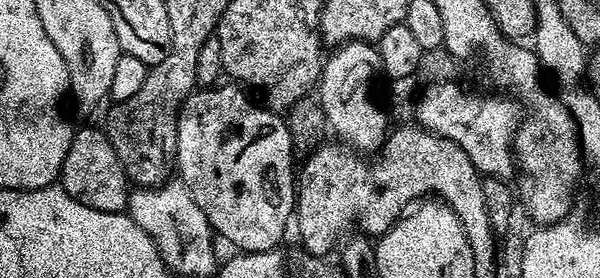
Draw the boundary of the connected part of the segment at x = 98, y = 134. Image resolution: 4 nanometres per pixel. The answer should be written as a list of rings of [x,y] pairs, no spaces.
[[[77,127],[73,131],[58,184],[66,190],[66,194],[70,194],[70,198],[82,202],[82,206],[103,212],[122,212],[128,206],[130,181],[122,162],[118,162],[118,154],[114,154],[114,146],[109,142],[107,132],[96,128]]]

